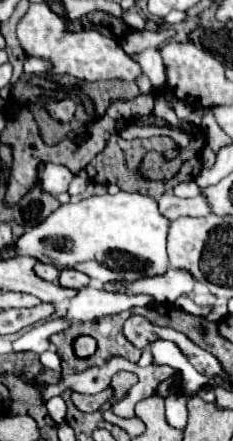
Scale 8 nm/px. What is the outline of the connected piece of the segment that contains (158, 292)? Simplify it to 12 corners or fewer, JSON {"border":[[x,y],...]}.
{"border":[[183,270],[141,278],[133,284],[105,284],[105,290],[151,294],[173,304],[193,290],[193,276]]}

